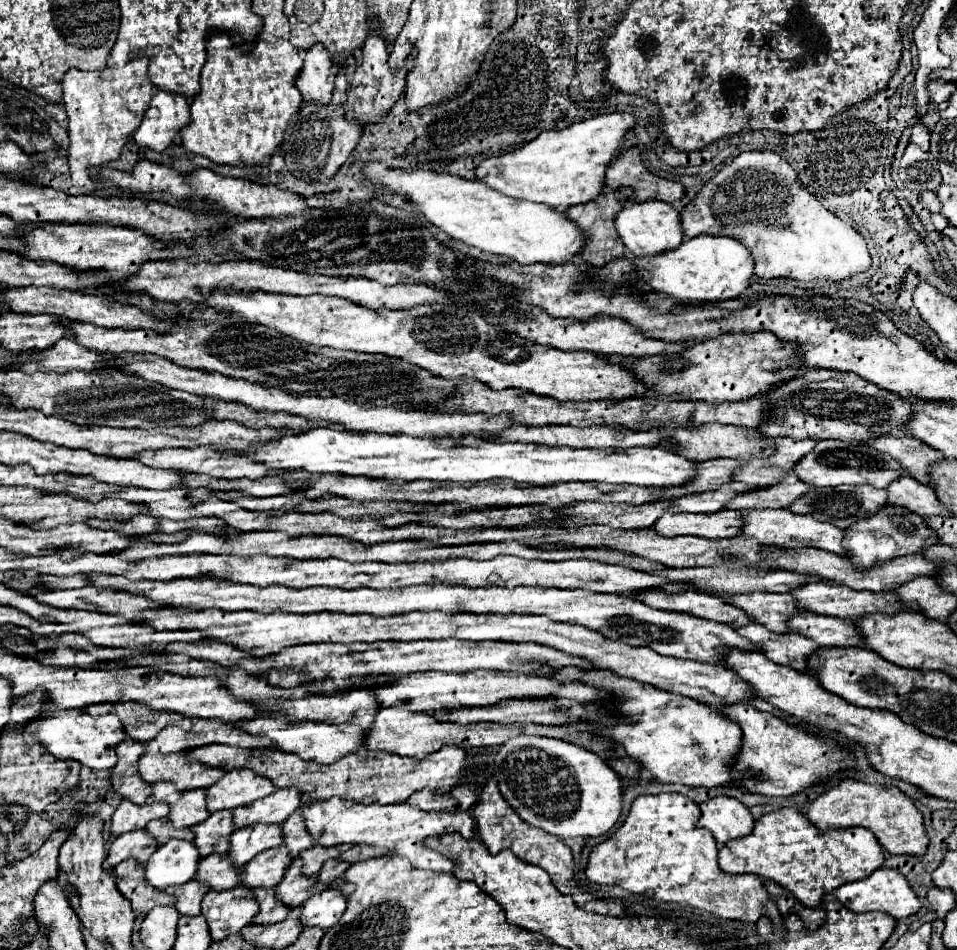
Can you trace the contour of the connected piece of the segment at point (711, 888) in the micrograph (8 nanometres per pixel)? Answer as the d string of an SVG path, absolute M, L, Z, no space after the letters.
M684 794L638 796L626 822L612 840L598 844L588 860L586 876L596 884L616 884L662 902L678 902L708 910L720 918L756 922L766 914L770 900L762 878L752 874L726 874L718 866L718 846L712 832L696 828L700 808Z

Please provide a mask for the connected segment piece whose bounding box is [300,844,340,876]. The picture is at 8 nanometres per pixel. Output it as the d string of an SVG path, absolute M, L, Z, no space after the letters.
M312 846L304 852L300 852L300 858L304 860L304 874L306 876L316 876L322 868L322 864L328 860L328 858L336 858L340 856L340 848L326 848L326 846Z

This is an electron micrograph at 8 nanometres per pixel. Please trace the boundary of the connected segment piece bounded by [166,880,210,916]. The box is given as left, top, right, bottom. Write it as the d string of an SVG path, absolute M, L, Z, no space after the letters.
M190 880L184 886L172 886L166 892L176 896L176 908L182 916L198 916L202 912L200 902L208 890L210 890L208 884L202 884L198 880Z

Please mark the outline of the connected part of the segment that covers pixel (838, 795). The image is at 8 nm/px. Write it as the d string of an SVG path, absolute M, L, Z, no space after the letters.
M842 780L836 788L820 794L806 814L808 820L822 832L834 828L864 826L874 832L876 840L888 854L908 854L922 856L928 848L928 834L924 820L914 802L890 784L864 784L856 780Z

